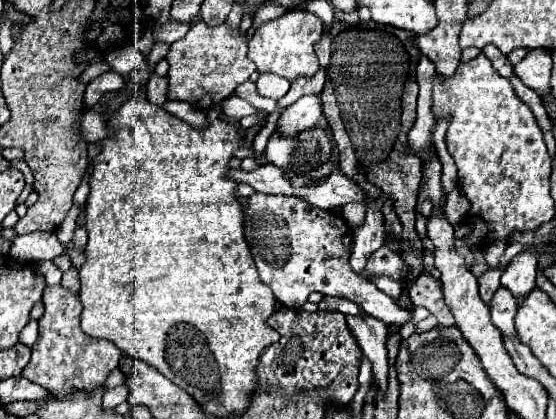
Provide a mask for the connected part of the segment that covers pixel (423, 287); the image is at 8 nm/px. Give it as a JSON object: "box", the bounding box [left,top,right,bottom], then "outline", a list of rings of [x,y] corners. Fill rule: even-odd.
{"box":[408,273,454,327],"outline":[[[422,273],[422,275],[416,279],[416,283],[410,285],[408,291],[410,291],[412,303],[414,303],[416,307],[418,307],[418,305],[426,307],[426,309],[438,319],[440,325],[446,325],[446,327],[454,325],[452,313],[450,313],[450,309],[446,307],[444,299],[442,299],[442,289],[438,287],[438,283],[436,283],[430,275]]]}

